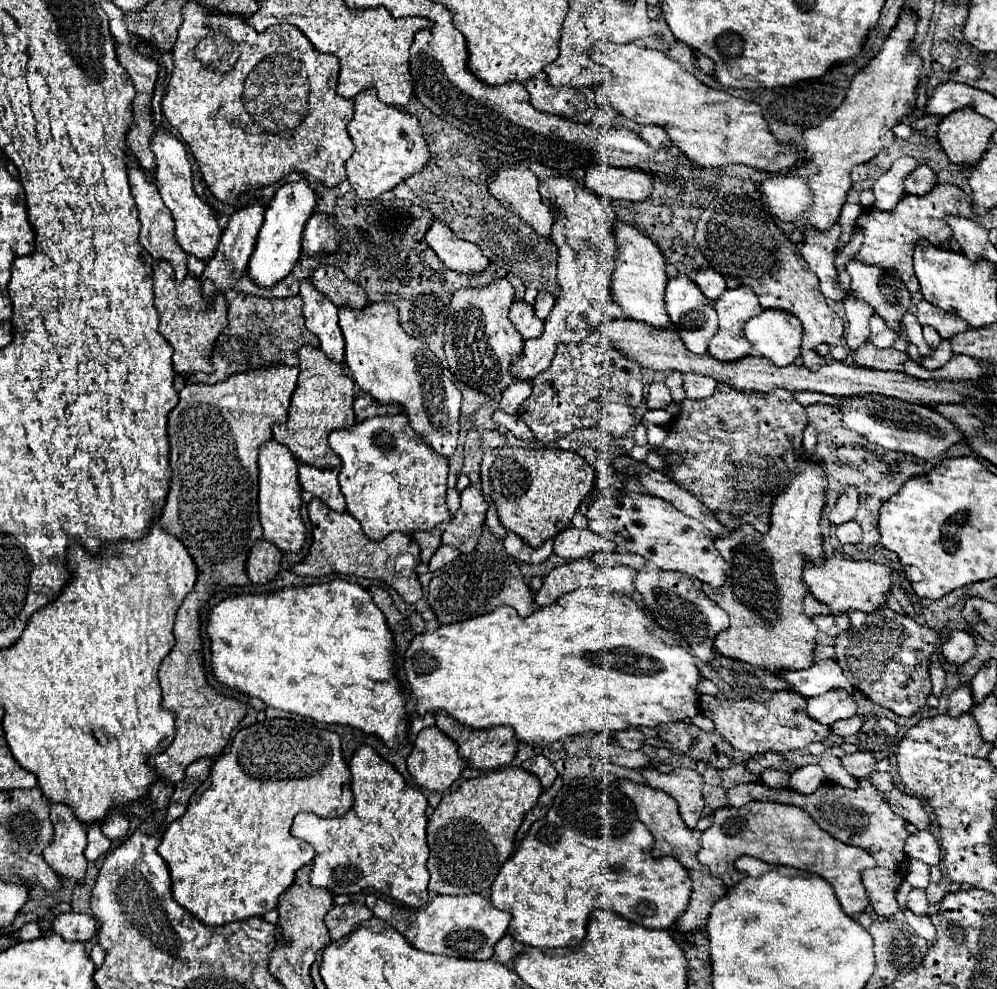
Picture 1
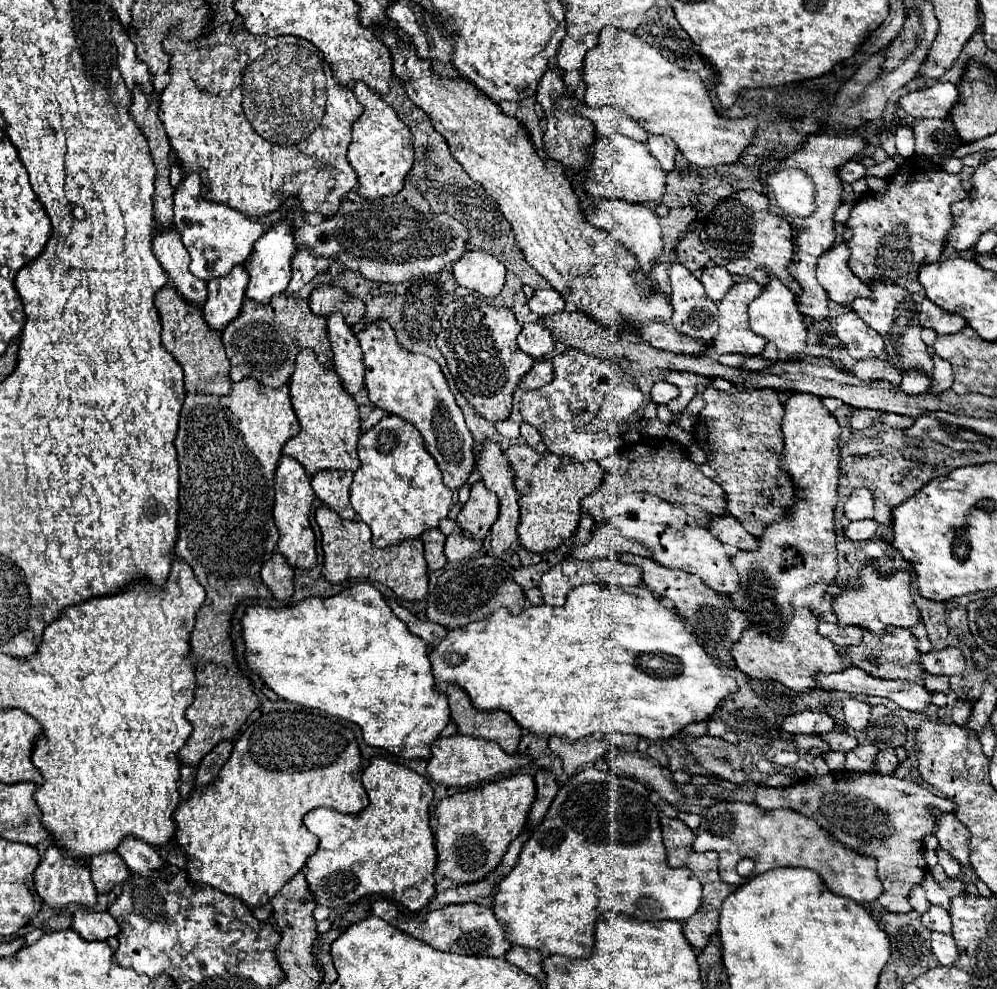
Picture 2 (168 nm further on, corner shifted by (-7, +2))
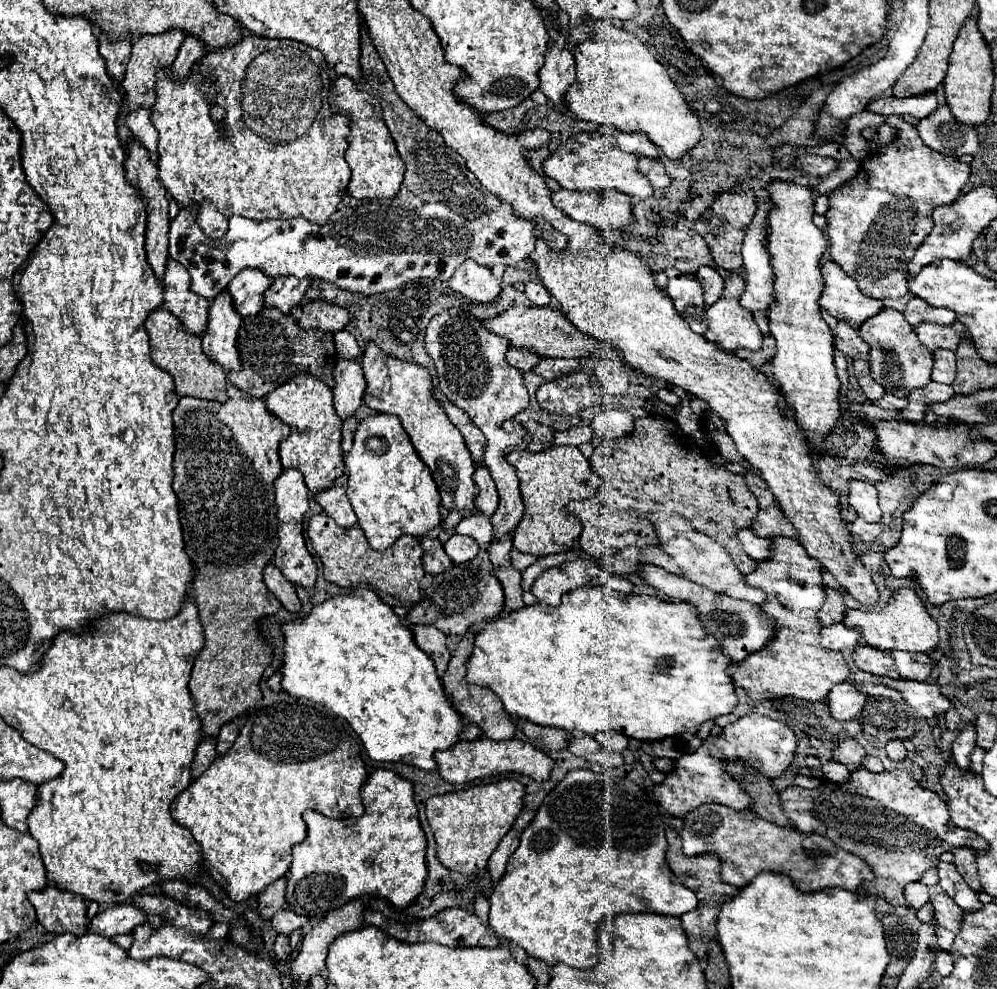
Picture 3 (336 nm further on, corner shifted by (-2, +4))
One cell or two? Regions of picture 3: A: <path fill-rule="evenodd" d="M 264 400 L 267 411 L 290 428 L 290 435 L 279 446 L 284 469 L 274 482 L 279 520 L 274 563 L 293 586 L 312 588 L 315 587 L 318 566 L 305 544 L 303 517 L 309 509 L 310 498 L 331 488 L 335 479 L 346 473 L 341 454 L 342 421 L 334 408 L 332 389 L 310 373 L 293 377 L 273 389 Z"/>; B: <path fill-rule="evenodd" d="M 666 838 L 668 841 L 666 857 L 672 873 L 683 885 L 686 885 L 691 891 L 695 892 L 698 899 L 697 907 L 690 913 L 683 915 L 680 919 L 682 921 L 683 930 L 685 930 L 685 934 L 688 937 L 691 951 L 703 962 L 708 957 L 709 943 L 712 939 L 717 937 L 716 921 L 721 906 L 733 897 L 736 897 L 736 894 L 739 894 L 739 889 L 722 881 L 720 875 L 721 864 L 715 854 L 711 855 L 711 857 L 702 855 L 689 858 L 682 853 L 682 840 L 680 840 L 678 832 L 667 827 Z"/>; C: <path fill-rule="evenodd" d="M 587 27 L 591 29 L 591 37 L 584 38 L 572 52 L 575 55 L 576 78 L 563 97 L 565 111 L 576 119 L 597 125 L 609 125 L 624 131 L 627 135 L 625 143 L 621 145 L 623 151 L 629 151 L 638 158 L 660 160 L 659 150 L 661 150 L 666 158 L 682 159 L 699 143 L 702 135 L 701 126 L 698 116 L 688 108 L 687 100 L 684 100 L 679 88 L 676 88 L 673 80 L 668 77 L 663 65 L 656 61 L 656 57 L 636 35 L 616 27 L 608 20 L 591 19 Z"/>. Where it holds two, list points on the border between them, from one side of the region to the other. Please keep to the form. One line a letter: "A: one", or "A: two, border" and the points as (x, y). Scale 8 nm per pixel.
A: two, border (284, 468), (296, 468), (302, 474), (303, 482), (311, 496)
B: one
C: two, border (627, 133), (640, 131), (659, 149)

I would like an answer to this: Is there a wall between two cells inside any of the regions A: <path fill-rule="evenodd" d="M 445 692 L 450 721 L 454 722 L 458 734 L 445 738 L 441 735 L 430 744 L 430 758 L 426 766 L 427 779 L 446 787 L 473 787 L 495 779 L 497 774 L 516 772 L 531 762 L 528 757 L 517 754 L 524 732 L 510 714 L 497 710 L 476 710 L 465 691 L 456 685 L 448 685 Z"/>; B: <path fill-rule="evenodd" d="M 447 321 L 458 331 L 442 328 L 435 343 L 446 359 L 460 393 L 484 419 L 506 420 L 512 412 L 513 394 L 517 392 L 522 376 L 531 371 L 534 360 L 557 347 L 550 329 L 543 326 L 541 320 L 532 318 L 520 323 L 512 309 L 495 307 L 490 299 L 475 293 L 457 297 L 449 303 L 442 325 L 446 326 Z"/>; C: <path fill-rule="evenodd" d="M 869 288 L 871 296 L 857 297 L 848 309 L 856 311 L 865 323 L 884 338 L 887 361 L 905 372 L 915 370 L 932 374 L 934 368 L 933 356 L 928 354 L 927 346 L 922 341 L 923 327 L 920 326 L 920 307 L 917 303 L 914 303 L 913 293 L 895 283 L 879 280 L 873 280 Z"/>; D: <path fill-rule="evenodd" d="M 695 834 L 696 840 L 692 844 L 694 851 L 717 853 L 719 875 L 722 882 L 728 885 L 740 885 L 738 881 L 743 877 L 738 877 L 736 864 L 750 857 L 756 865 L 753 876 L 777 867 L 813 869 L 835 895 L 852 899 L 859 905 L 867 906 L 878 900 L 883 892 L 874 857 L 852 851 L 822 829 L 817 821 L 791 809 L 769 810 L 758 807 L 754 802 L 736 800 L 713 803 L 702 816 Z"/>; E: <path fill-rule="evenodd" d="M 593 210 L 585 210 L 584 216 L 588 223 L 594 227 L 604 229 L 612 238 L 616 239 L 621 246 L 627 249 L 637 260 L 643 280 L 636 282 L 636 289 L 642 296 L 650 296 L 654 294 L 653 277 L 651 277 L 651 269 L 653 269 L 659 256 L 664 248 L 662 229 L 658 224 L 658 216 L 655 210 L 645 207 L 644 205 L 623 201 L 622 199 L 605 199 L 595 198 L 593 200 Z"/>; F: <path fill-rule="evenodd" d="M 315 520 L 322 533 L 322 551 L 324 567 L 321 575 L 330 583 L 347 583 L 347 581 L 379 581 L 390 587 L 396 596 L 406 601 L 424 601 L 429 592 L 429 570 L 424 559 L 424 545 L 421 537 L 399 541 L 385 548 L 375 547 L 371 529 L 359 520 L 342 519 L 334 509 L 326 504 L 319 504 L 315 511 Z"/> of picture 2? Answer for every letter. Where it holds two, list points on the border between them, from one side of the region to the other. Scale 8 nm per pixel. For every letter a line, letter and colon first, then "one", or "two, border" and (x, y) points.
A: two, border (458, 734), (467, 733), (471, 736), (493, 740), (505, 752), (509, 754), (516, 753)
B: two, border (521, 323), (519, 333), (516, 336), (517, 345), (535, 359)
C: one
D: one
E: one
F: one

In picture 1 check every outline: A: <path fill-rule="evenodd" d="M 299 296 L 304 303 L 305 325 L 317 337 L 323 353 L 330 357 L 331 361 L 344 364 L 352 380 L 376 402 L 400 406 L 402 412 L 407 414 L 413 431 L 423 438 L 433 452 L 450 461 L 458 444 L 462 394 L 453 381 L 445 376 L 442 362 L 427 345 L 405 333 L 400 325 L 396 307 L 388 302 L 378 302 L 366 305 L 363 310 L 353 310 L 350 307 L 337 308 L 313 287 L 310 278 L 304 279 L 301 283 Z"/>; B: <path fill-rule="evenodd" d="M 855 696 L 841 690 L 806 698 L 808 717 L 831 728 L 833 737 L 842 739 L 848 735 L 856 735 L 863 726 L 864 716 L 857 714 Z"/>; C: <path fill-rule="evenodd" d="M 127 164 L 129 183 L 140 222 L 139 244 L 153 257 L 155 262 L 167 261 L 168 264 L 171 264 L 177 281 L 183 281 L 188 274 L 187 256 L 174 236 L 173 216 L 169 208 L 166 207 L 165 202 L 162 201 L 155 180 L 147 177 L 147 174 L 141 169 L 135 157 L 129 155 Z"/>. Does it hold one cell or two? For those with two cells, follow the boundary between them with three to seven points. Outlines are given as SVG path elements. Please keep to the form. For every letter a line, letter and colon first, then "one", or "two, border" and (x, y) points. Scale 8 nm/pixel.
A: two, border (338, 308), (337, 321), (344, 340), (344, 363)
B: two, border (856, 714), (848, 718), (839, 719), (830, 726)
C: one

